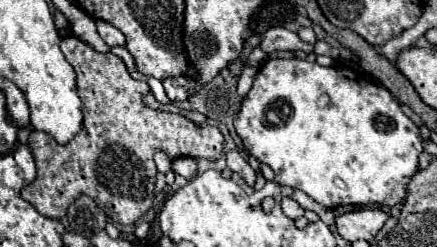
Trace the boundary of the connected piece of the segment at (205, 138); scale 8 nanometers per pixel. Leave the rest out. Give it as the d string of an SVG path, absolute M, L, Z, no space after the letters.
M75 35L61 39L61 51L75 67L85 123L81 133L67 145L57 145L49 133L31 131L29 147L37 163L37 179L21 191L21 197L41 215L61 219L79 195L89 195L107 217L131 225L151 209L157 175L153 155L157 151L167 153L167 157L201 157L209 161L221 157L225 139L217 127L199 127L179 113L147 107L143 103L143 97L151 91L147 81L133 79L123 59L111 51L99 53Z

